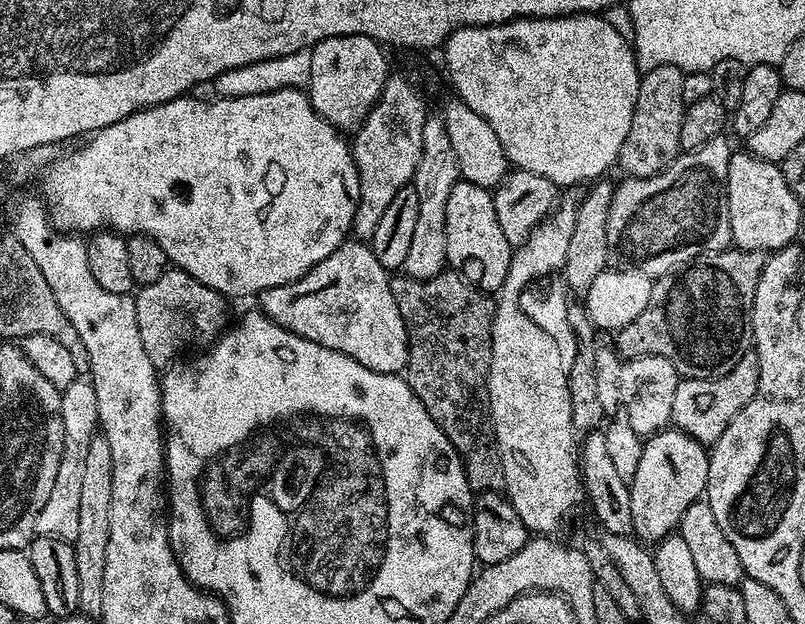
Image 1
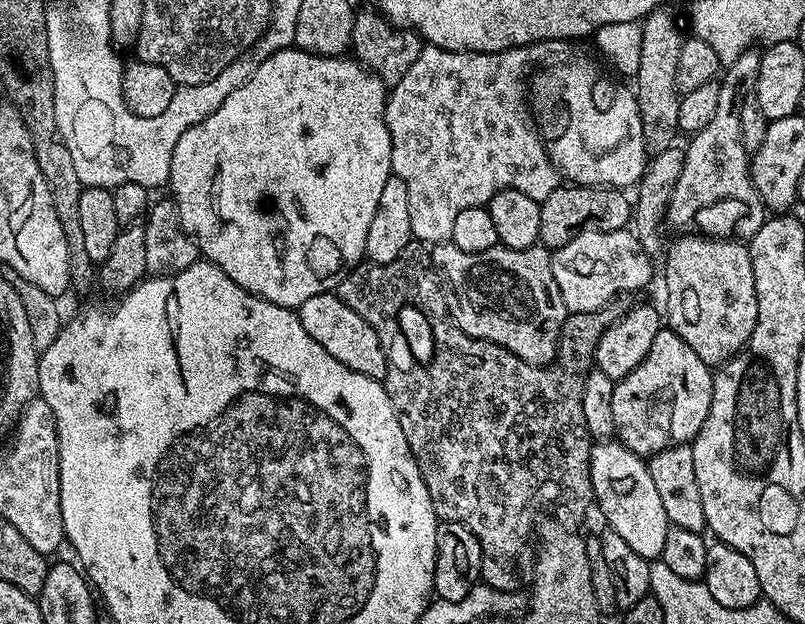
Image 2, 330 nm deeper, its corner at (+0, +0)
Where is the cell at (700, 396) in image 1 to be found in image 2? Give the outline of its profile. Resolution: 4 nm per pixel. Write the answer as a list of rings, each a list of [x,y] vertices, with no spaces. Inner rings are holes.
[[[680,234],[675,238],[677,240],[673,244],[671,241],[667,245],[666,256],[668,252],[668,261],[664,264],[664,288],[668,291],[667,327],[671,328],[674,334],[678,334],[678,338],[682,338],[682,342],[686,342],[686,346],[690,346],[690,350],[694,350],[694,354],[698,354],[698,358],[702,358],[702,362],[706,362],[709,366],[719,366],[741,352],[758,322],[758,294],[754,290],[754,270],[752,269],[752,259],[748,253],[747,243],[736,238],[713,238],[699,234]]]

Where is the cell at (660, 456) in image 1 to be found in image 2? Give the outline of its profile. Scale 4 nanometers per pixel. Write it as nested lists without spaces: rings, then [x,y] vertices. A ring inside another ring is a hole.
[[[667,326],[661,327],[660,333],[654,338],[654,346],[650,346],[650,354],[646,354],[646,358],[642,358],[642,362],[638,367],[630,370],[630,374],[626,374],[626,378],[617,380],[614,386],[614,426],[616,427],[616,436],[619,443],[625,444],[635,456],[647,458],[667,448],[673,448],[679,444],[687,444],[695,440],[698,430],[702,430],[702,422],[706,422],[706,414],[710,414],[713,375],[713,369],[706,362],[702,362],[702,358],[698,358],[698,354],[694,354],[694,350],[690,350],[690,346],[686,346],[686,342],[682,342],[682,338],[678,338],[678,334],[674,334],[671,328]]]

